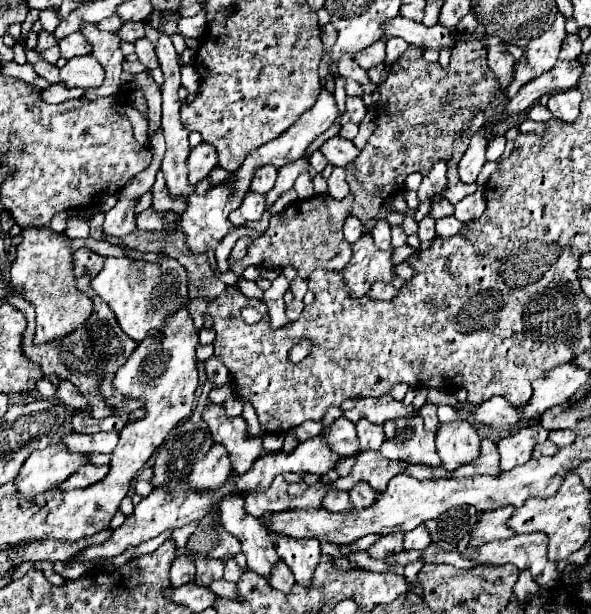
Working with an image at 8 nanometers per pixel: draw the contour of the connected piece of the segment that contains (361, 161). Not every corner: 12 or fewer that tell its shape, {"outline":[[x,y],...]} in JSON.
{"outline":[[480,34],[448,68],[410,46],[378,84],[376,130],[346,166],[372,220],[408,174],[452,160],[500,90]]}

